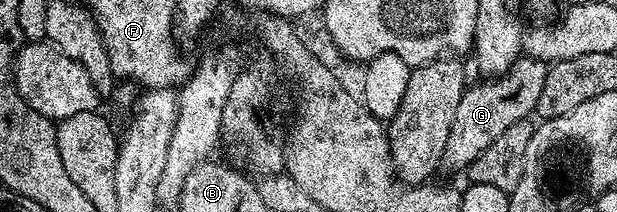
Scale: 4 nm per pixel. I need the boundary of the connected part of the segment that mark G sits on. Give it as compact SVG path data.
M521 56L505 74L477 81L465 89L462 100L458 100L458 112L454 112L454 124L450 124L450 136L446 140L443 165L452 170L467 171L468 166L510 124L518 124L533 117L538 96L542 96L542 84L546 84L548 66L536 58Z

